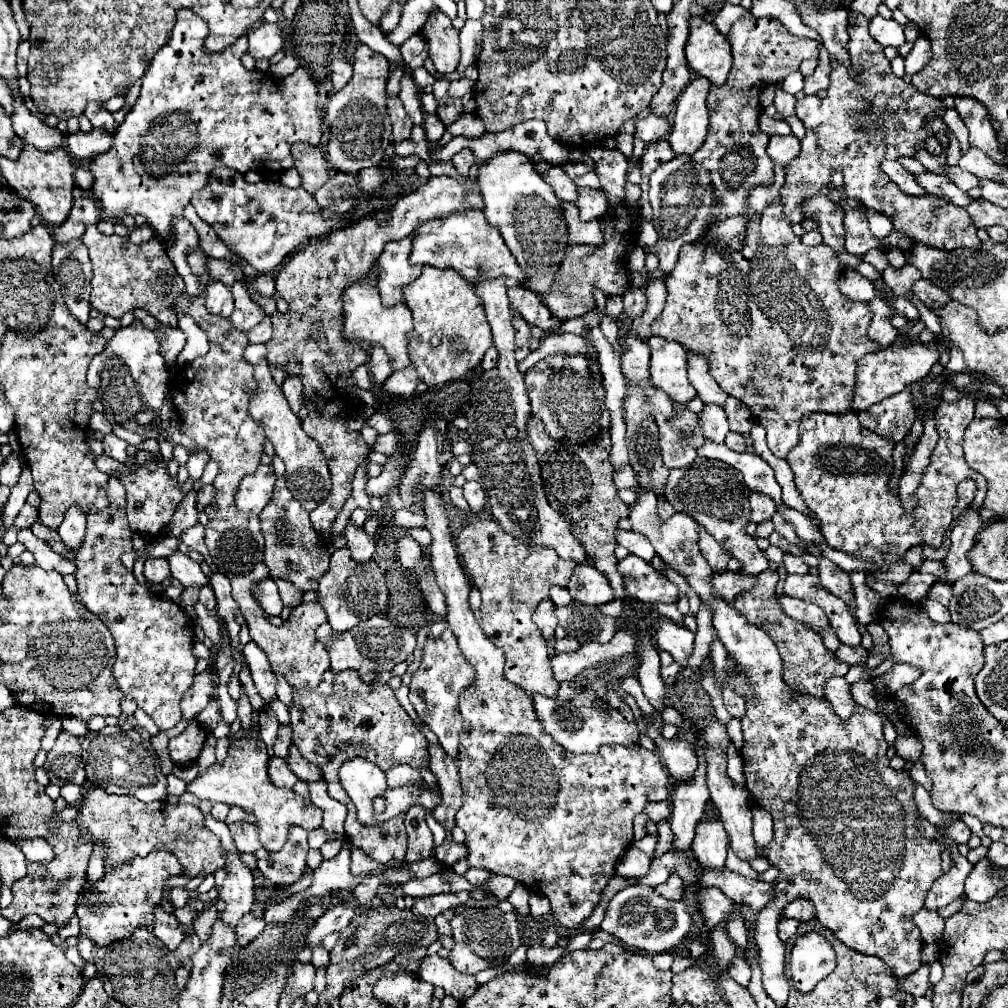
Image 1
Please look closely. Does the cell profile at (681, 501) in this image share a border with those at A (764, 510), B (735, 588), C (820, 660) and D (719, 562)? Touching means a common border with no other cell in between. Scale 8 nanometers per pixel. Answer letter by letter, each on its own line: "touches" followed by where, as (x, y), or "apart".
A: touches (750, 512)
B: touches (747, 574)
C: touches (763, 570)
D: touches (716, 539)

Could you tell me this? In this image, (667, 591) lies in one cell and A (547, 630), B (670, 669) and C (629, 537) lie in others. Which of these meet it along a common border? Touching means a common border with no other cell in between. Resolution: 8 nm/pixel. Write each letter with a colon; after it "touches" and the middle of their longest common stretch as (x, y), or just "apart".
A: apart
B: apart
C: touches (640, 557)

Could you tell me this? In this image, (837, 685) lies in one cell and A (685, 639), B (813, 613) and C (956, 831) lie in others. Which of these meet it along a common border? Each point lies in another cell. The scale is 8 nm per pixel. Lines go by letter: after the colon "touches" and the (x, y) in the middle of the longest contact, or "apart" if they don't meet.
A: apart
B: apart
C: apart

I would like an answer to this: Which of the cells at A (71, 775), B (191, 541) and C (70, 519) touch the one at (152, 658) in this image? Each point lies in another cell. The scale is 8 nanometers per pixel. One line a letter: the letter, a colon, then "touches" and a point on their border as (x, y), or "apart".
A: apart
B: apart
C: touches (84, 533)

